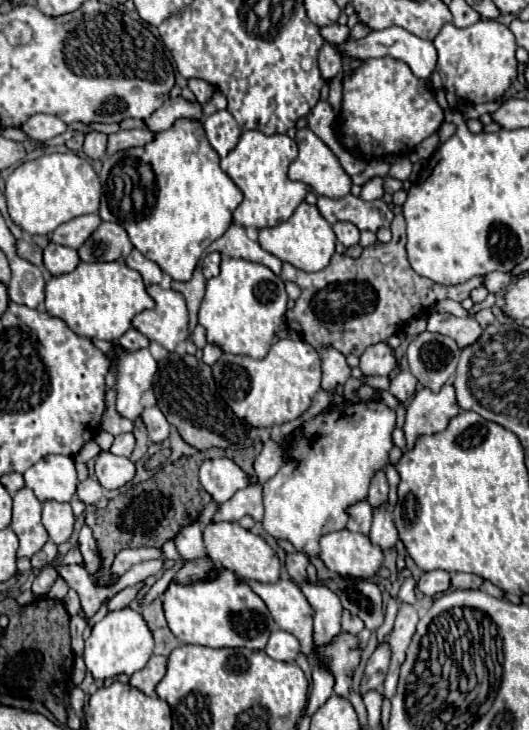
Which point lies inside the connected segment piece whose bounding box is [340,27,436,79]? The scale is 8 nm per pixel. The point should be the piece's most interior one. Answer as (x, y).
(420, 55)

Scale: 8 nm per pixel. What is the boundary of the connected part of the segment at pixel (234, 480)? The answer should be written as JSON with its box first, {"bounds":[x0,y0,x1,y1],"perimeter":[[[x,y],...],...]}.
{"bounds":[200,459,248,501],"perimeter":[[[208,459],[200,467],[200,483],[214,501],[228,501],[238,489],[248,487],[248,475],[230,459]]]}

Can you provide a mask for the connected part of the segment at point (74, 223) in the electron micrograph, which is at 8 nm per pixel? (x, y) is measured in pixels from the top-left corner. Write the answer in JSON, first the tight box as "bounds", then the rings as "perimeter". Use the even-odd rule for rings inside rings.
{"bounds":[52,213,102,249],"perimeter":[[[98,213],[92,215],[80,215],[64,225],[60,225],[54,233],[52,233],[52,241],[58,245],[66,245],[72,249],[80,249],[82,243],[96,231],[96,227],[102,223]]]}

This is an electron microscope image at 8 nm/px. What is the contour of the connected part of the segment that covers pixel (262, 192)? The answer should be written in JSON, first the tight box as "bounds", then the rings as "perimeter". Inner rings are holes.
{"bounds":[220,131,308,227],"perimeter":[[[246,131],[240,143],[220,161],[222,171],[244,193],[244,201],[234,211],[234,221],[242,227],[274,227],[280,221],[288,221],[294,209],[304,201],[308,187],[288,179],[288,165],[296,159],[298,147],[288,135],[264,135],[262,131]]]}

